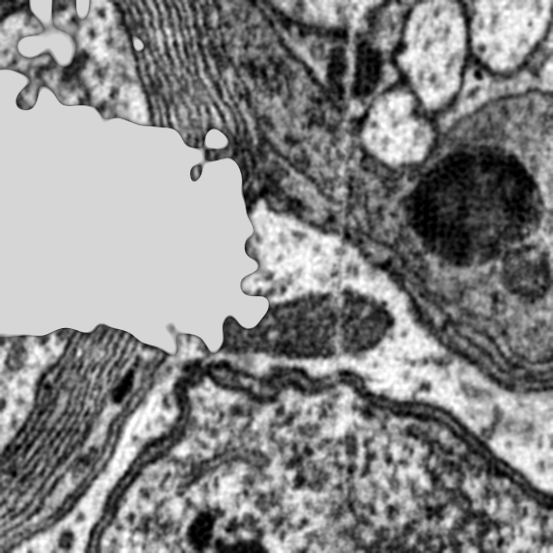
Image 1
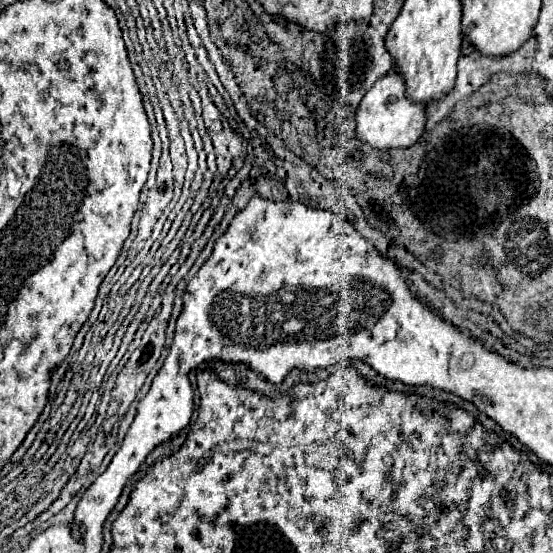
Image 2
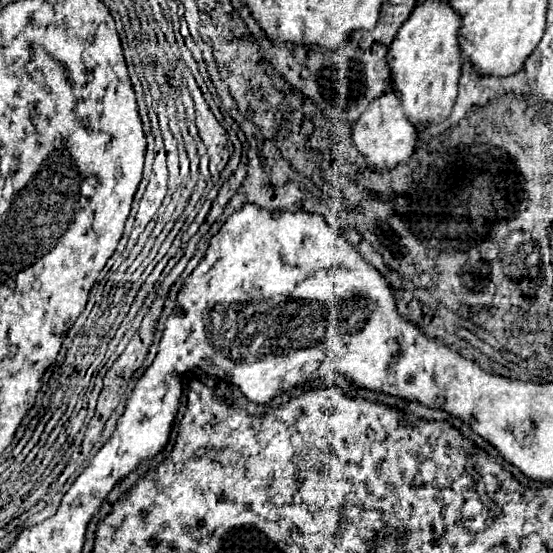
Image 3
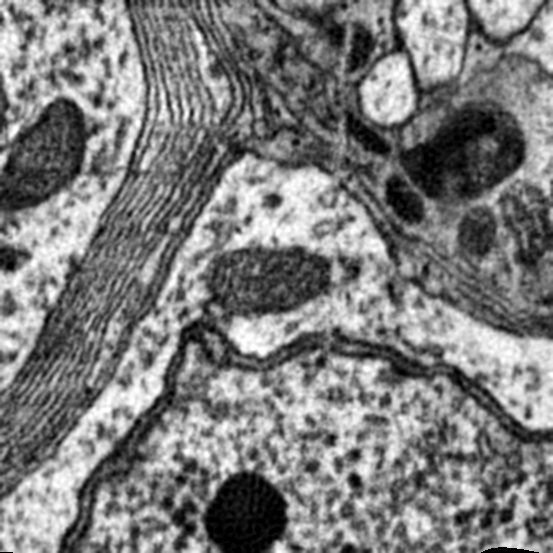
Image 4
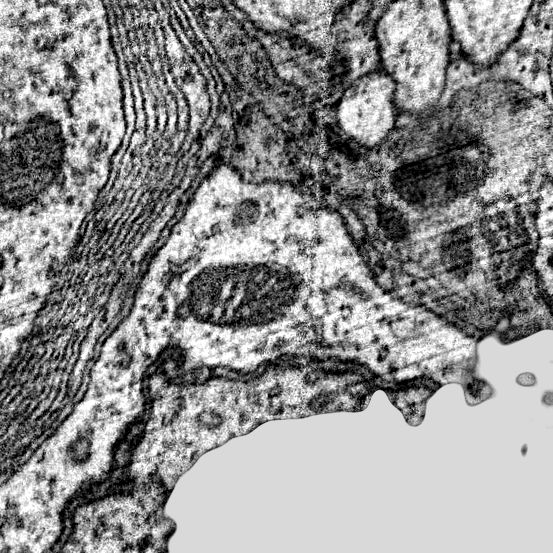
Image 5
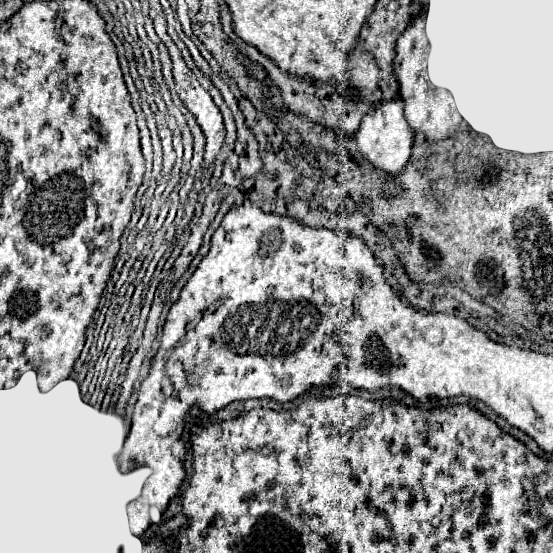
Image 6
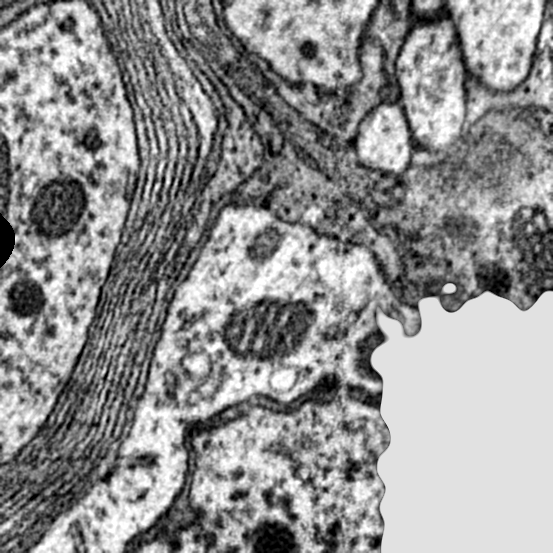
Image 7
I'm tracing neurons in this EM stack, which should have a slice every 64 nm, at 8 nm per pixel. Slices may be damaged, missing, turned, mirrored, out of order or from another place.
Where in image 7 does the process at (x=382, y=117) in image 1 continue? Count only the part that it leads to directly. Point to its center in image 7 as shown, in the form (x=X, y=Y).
(x=383, y=144)

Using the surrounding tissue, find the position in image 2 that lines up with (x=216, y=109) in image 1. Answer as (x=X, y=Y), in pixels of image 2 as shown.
(x=211, y=97)

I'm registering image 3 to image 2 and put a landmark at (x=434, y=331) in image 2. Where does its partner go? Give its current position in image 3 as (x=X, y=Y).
(x=422, y=344)

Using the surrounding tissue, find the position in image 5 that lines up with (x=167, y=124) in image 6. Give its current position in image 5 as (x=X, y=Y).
(x=149, y=86)

